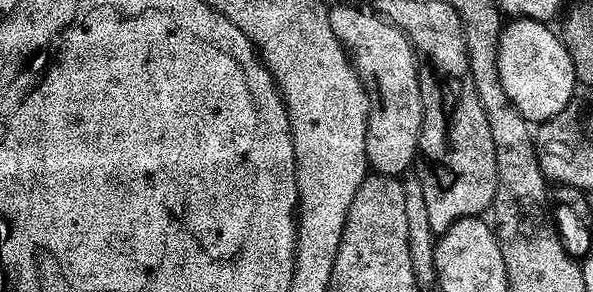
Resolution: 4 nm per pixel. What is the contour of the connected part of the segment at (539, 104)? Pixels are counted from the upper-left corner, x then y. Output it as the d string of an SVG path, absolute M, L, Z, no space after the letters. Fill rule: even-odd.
M514 18L503 27L498 43L500 82L512 106L529 122L550 120L576 96L572 60L559 33L550 27L540 20Z

